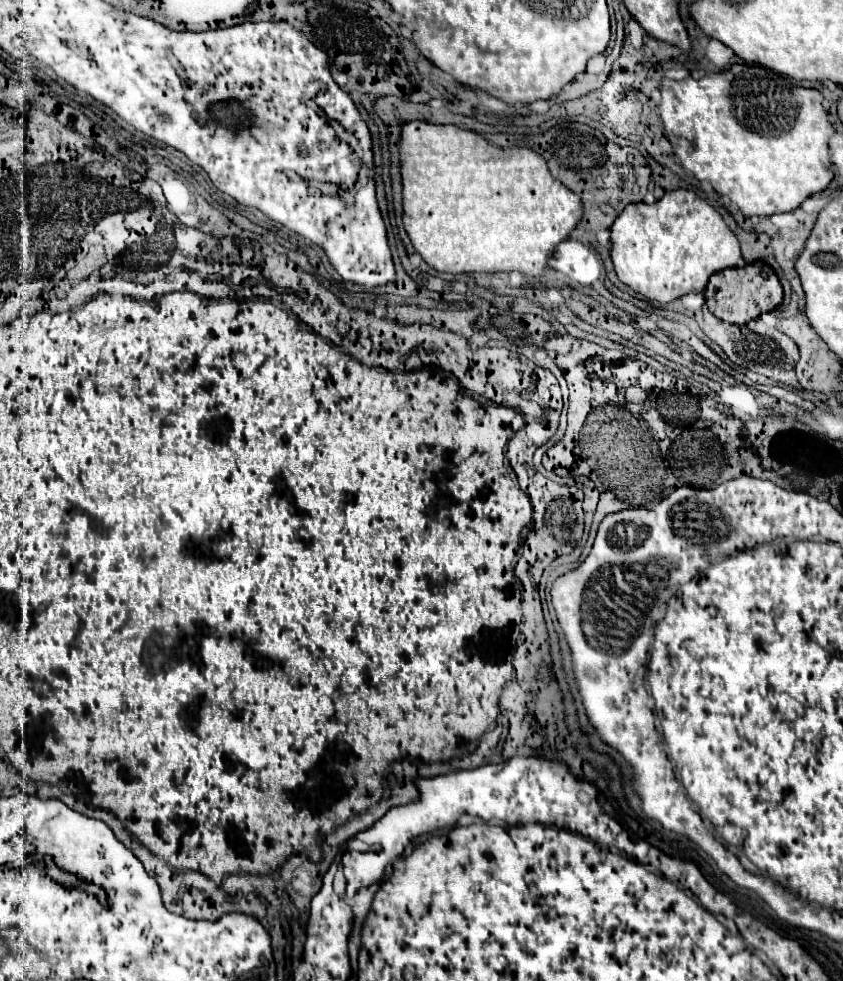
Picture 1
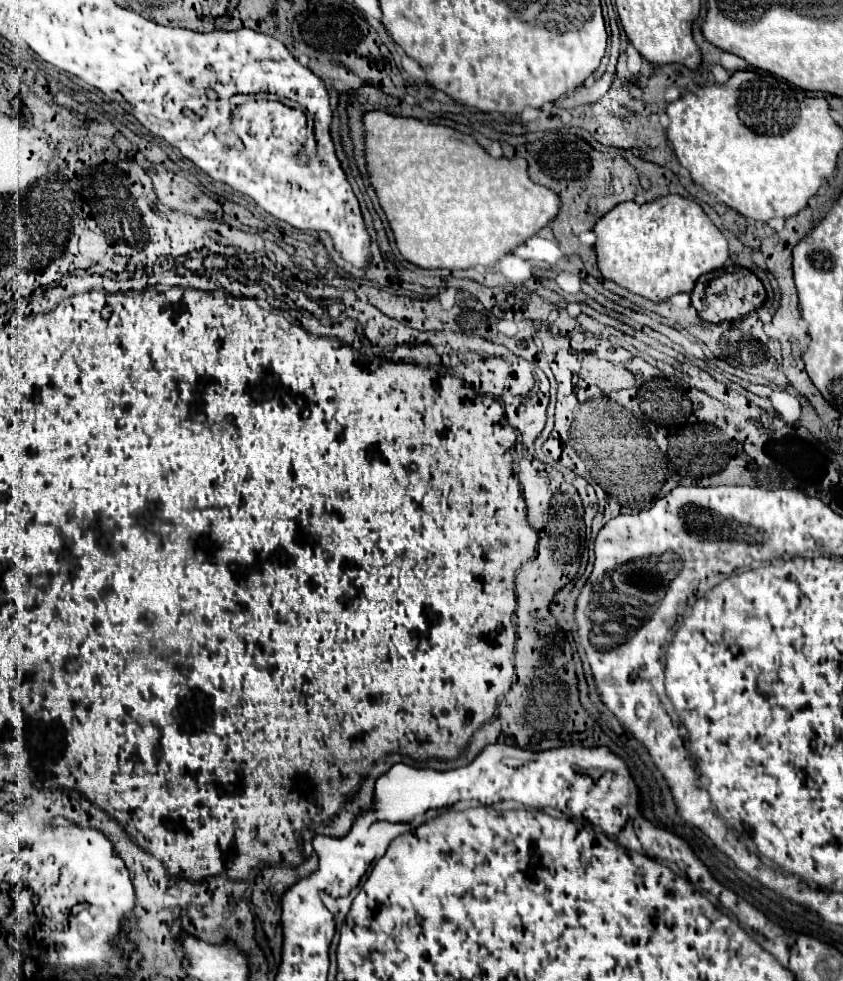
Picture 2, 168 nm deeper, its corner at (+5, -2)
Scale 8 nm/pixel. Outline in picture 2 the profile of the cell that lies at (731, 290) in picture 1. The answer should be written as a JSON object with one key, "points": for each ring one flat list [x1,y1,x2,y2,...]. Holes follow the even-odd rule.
{"points":[[730,266,730,268,720,268,714,272,708,272,698,278,696,288,692,290,692,306,698,310,698,316,708,320,708,322,732,322,748,312,760,308,766,300,766,290,756,274,742,266]]}

